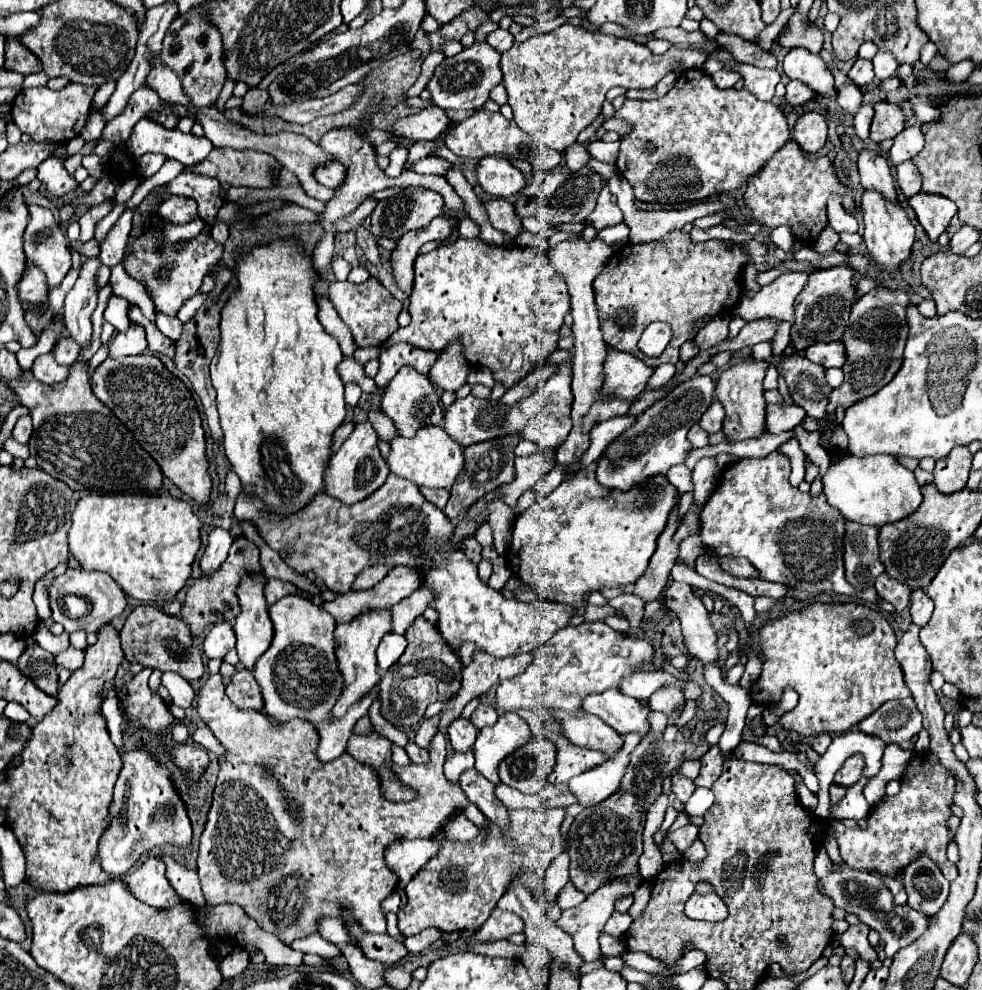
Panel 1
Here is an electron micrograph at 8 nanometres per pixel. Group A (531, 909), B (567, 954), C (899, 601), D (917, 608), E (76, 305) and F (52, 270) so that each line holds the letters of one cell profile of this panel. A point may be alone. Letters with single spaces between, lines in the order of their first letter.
A B
C
D
E
F

